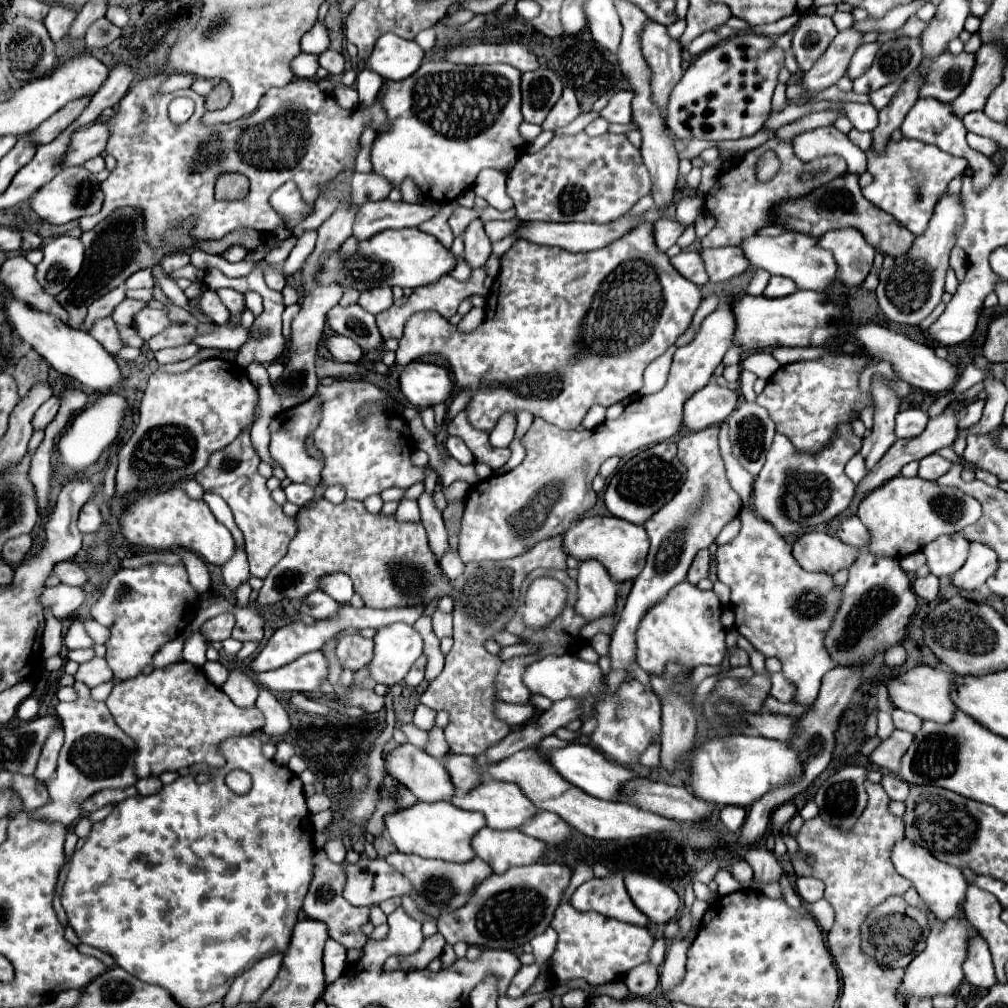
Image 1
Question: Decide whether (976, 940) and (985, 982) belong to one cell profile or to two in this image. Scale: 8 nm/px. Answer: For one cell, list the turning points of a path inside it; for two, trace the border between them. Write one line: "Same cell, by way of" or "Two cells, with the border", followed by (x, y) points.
Same cell, by way of (985, 961)

